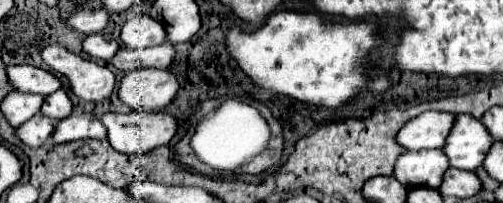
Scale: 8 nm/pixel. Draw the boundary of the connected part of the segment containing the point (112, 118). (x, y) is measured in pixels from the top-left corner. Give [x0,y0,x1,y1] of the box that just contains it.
[102,111,178,153]

